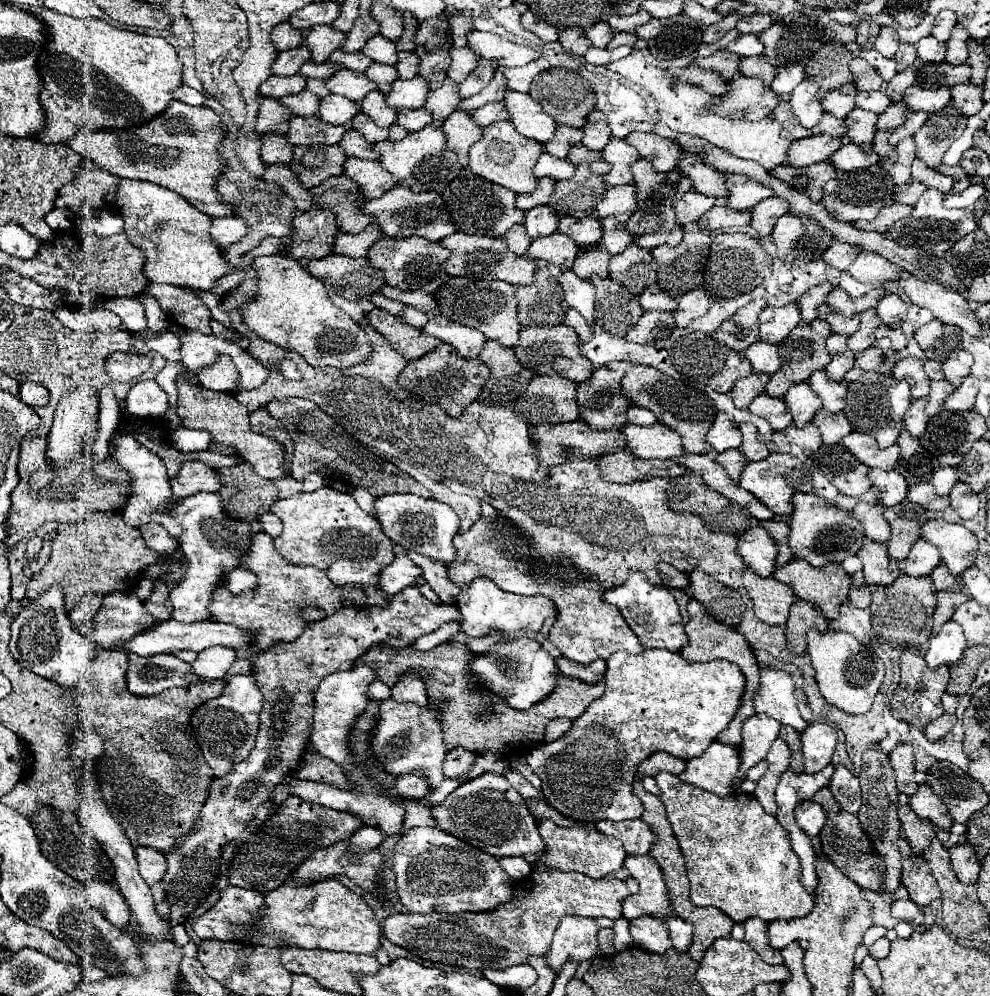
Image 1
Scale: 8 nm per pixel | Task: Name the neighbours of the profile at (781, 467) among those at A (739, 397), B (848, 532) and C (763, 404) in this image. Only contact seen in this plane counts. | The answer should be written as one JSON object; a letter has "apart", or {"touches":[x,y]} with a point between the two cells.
{"A":"apart","B":{"touches":[791,503]},"C":"apart"}

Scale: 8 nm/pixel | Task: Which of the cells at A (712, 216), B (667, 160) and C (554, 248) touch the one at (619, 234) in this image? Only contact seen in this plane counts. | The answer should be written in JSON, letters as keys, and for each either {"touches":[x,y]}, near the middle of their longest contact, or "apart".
{"A":"apart","B":"apart","C":"apart"}

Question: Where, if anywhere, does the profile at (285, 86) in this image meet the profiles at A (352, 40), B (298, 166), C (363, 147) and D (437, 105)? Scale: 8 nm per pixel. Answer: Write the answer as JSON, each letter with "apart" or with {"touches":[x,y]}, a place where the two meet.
{"A":"apart","B":"apart","C":"apart","D":"apart"}

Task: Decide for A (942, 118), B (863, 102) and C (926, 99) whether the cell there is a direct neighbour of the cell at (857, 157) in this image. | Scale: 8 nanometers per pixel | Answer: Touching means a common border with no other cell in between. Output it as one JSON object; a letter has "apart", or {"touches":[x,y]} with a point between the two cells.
{"A":"apart","B":"apart","C":"apart"}

